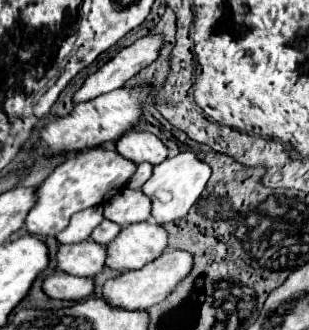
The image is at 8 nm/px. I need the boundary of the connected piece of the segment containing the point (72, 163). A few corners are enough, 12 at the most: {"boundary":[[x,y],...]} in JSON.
{"boundary":[[115,150],[69,156],[35,188],[25,218],[55,236],[119,192],[135,164]]}

